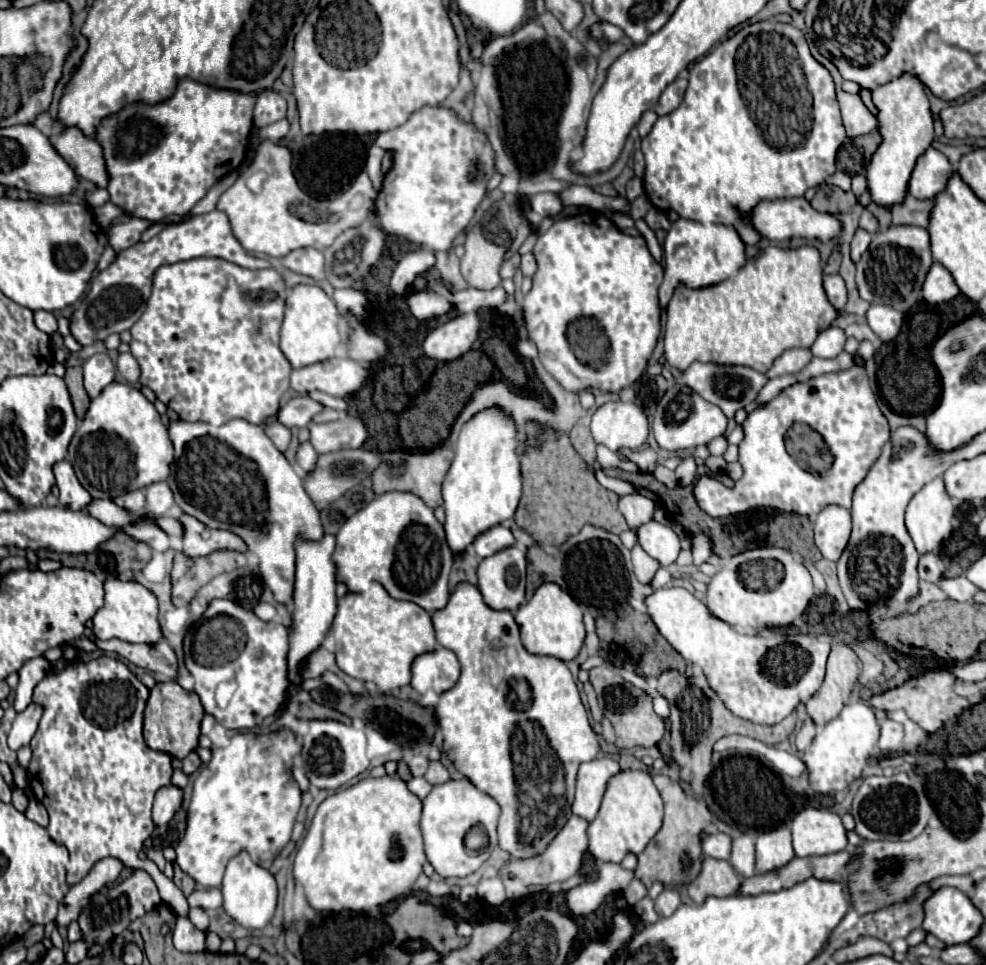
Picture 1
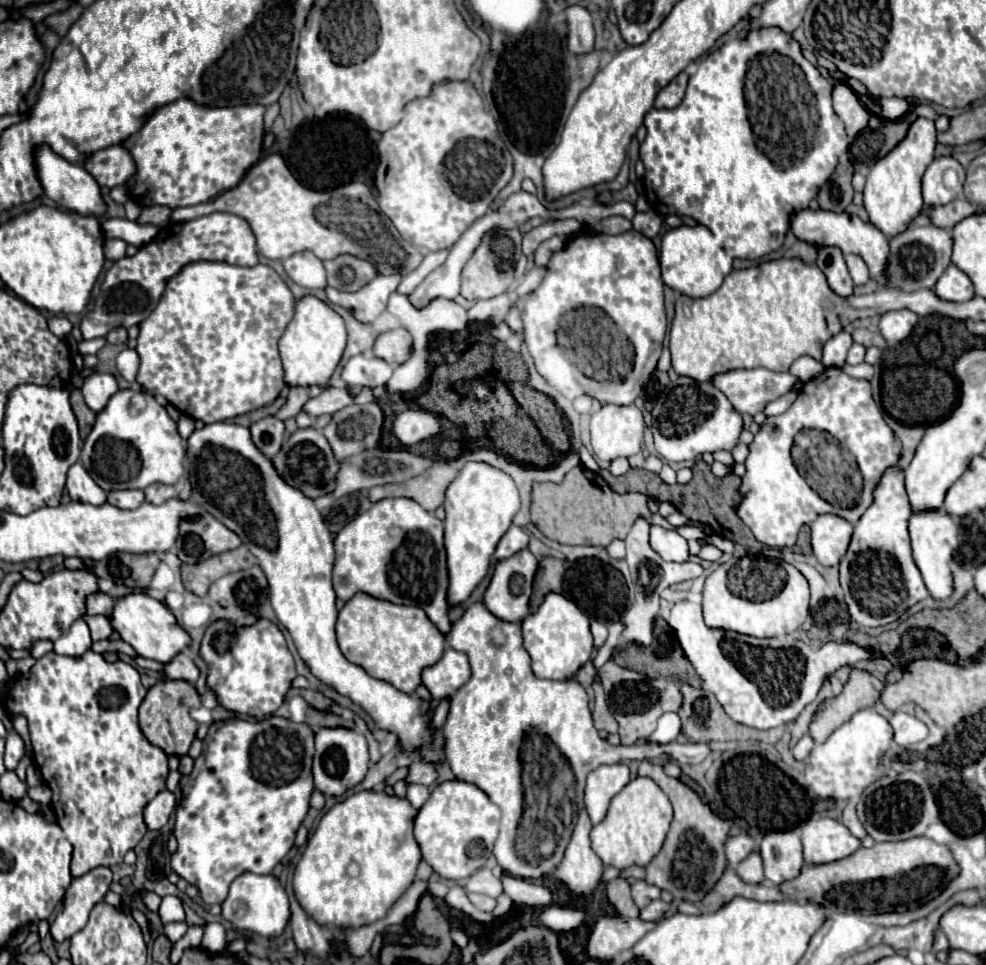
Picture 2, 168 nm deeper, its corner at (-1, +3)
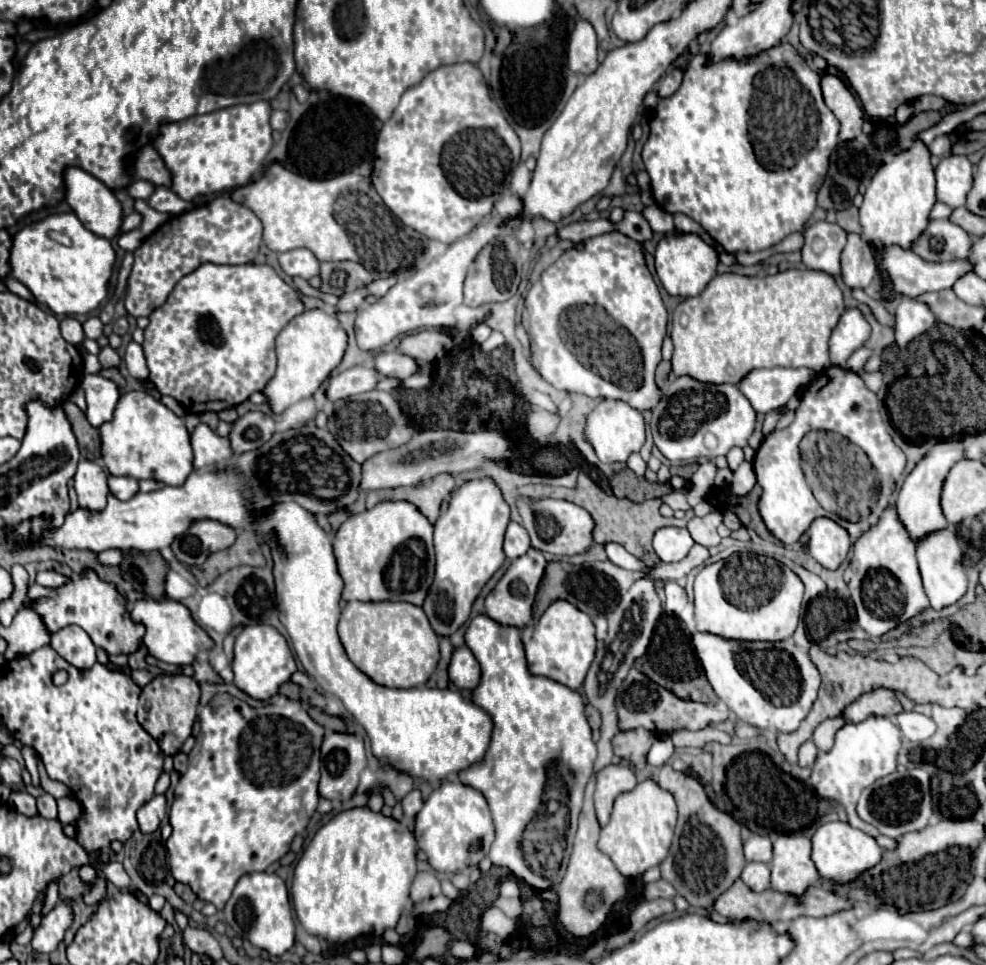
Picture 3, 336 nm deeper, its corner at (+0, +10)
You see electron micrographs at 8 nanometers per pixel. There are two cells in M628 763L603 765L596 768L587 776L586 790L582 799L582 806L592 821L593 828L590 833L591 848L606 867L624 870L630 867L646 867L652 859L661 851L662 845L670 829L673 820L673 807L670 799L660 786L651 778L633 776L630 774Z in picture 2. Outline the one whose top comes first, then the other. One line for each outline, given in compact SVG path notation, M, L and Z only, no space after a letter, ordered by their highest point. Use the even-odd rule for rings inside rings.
M628 763L603 765L587 776L586 790L582 806L592 824L602 822L606 817L610 802L632 779Z
M636 774L611 800L604 820L593 825L591 848L606 867L617 871L646 867L665 844L672 820L673 807L668 796L654 780Z

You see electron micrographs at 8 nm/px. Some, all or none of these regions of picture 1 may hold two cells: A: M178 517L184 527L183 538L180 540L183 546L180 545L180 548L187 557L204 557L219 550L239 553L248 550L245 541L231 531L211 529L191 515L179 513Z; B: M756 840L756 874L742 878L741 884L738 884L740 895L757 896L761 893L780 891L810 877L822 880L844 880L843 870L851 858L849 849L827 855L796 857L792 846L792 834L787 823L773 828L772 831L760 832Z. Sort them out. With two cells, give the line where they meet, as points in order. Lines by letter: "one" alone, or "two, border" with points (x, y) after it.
A: one
B: two, border (795, 857), (773, 870), (756, 873)

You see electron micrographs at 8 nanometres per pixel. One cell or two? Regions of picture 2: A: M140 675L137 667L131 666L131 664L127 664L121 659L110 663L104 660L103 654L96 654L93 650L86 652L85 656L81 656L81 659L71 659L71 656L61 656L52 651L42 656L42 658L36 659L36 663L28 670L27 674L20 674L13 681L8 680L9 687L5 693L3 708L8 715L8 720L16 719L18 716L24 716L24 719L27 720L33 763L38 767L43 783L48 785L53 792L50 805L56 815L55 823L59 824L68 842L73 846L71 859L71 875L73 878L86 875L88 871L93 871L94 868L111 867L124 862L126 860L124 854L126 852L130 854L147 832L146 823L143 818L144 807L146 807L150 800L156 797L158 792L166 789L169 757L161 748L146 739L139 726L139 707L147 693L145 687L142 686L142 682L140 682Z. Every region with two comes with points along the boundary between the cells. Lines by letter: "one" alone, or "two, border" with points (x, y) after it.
A: one

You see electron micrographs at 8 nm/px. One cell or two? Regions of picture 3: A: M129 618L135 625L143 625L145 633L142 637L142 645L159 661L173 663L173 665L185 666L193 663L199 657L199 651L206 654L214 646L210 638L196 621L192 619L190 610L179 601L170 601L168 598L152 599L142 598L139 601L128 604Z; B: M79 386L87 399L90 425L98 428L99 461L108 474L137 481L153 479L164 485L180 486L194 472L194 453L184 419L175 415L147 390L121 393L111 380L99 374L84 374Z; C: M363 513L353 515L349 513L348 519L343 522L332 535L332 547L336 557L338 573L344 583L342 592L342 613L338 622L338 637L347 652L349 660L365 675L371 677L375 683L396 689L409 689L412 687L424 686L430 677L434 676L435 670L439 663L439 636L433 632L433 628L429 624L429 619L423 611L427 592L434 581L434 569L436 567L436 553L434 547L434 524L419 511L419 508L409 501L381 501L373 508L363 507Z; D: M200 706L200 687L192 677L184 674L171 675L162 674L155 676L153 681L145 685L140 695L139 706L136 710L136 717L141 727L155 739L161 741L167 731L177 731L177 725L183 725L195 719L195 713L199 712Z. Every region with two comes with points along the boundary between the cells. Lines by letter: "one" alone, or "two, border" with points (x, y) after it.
A: one
B: two, border (121, 393), (118, 396), (111, 418), (97, 427)
C: two, border (343, 603), (352, 599), (363, 601), (404, 600), (421, 607)
D: one

